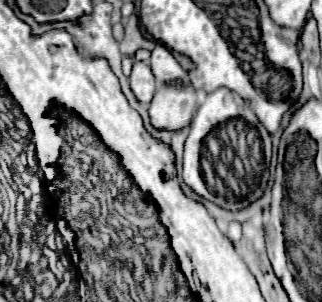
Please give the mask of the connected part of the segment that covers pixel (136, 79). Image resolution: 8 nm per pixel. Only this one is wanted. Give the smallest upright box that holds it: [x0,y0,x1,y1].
[130,62,156,104]

